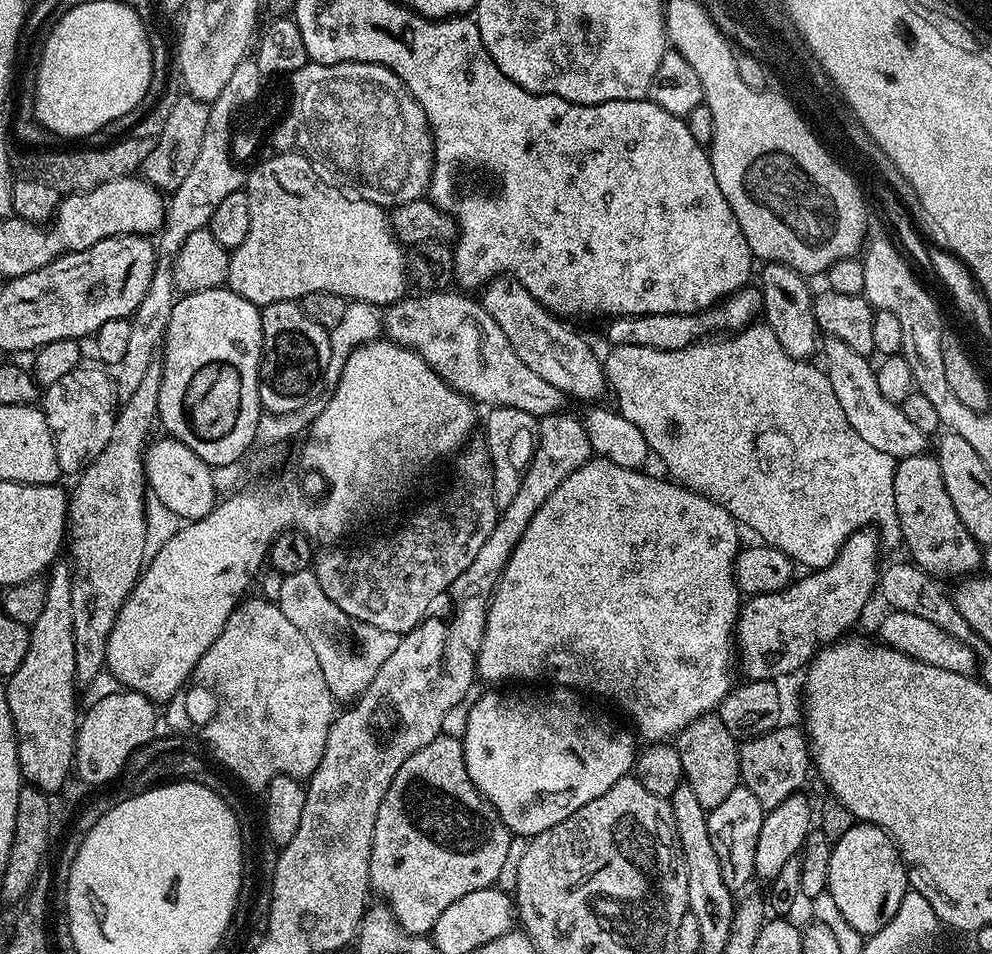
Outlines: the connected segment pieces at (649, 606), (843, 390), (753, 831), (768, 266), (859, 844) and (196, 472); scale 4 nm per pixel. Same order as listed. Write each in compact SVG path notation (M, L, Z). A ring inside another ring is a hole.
M593 458L586 462L586 466L574 470L574 474L570 474L570 478L566 478L566 482L562 482L562 486L558 486L558 490L554 490L554 494L550 494L550 498L546 498L546 502L542 502L538 514L534 514L534 518L530 518L530 526L526 526L518 546L514 546L514 550L504 567L504 573L500 575L496 589L492 592L492 600L488 603L482 646L478 650L478 658L476 659L476 675L481 681L484 679L488 686L503 685L500 684L503 680L549 680L549 685L552 686L571 688L581 694L593 692L596 696L605 696L610 703L617 704L636 723L637 729L635 728L635 731L638 733L638 736L638 731L640 731L641 737L639 736L639 739L641 741L644 739L646 740L644 742L668 742L679 736L681 730L686 726L690 726L690 722L694 722L700 716L715 713L719 709L722 698L726 698L729 688L733 687L732 660L734 664L734 633L736 631L736 620L740 617L742 593L736 587L736 579L732 573L732 567L742 547L742 541L740 541L742 528L738 521L721 504L715 504L709 496L703 496L701 492L692 492L688 488L673 482L671 479L663 478L664 480L659 480L658 477L647 476L646 473L647 471L644 470L618 466L614 462L603 458Z
M825 337L821 341L820 352L822 356L824 354L826 364L824 371L834 389L834 394L838 397L838 402L841 403L842 412L851 429L864 442L882 454L889 454L895 460L927 452L929 449L927 433L918 430L918 426L907 421L906 414L899 404L892 404L883 397L882 390L878 387L875 367L872 362L867 361L865 353L853 350L841 340L832 337Z
M746 787L735 788L720 805L707 813L710 841L718 854L722 882L733 890L747 886L756 876L754 850L758 850L758 830L762 830L766 809Z
M768 262L761 268L764 269L761 272L759 269L758 287L764 303L762 316L770 326L770 330L774 330L774 338L778 338L782 350L786 350L786 354L790 354L790 358L808 360L812 358L812 355L815 354L816 356L818 352L818 329L812 309L814 292L808 289L809 281L801 273L795 272L793 268L785 264Z
M856 822L833 843L826 890L838 902L838 910L842 910L846 922L867 938L894 918L898 902L910 891L908 870L896 843L882 829Z
M171 438L153 439L144 453L144 479L151 495L174 510L181 521L201 520L210 514L218 503L218 489L214 486L212 468L190 446Z

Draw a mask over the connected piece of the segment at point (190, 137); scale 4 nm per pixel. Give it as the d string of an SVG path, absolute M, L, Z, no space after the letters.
M181 94L172 104L172 109L164 116L164 125L160 128L160 136L156 140L154 150L146 158L142 169L143 179L160 189L161 193L171 194L189 176L201 153L202 138L205 137L206 122L209 121L210 108L198 98Z

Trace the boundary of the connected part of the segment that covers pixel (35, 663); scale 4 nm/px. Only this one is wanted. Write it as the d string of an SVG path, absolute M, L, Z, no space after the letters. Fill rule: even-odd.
M60 562L46 583L46 602L38 622L30 625L30 646L22 666L6 680L6 698L16 731L20 774L27 783L55 794L74 772L76 758L76 667L74 666L74 614L70 610L72 569Z

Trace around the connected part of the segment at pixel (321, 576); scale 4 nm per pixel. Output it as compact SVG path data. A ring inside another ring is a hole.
M476 438L464 445L455 457L456 469L452 472L452 485L449 486L448 492L441 494L437 500L432 500L429 504L424 504L393 536L384 536L381 540L373 542L369 548L352 548L347 552L346 549L340 548L344 546L332 546L329 552L319 553L318 559L314 564L314 571L318 578L318 586L322 586L322 590L326 594L326 598L330 598L330 602L334 602L334 606L345 617L348 616L352 620L357 620L358 623L364 624L368 628L377 628L380 632L389 634L403 634L414 630L424 619L429 615L428 612L432 608L432 603L439 598L440 595L447 593L451 589L454 578L458 578L458 574L462 574L462 570L466 570L466 566L470 566L470 562L474 562L474 558L478 555L478 550L482 550L482 545L485 544L486 538L490 538L490 530L494 530L498 509L494 502L494 494L492 493L492 463L490 462L490 454L488 453L488 445L483 439Z

